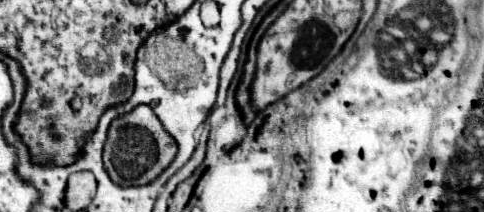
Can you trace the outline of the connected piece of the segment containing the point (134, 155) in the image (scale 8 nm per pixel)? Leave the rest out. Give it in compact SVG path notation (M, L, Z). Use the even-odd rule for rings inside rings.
M137 105L133 111L113 119L107 131L107 141L103 147L103 163L113 183L131 187L151 183L163 169L175 159L177 143L163 129L161 121L149 105Z

